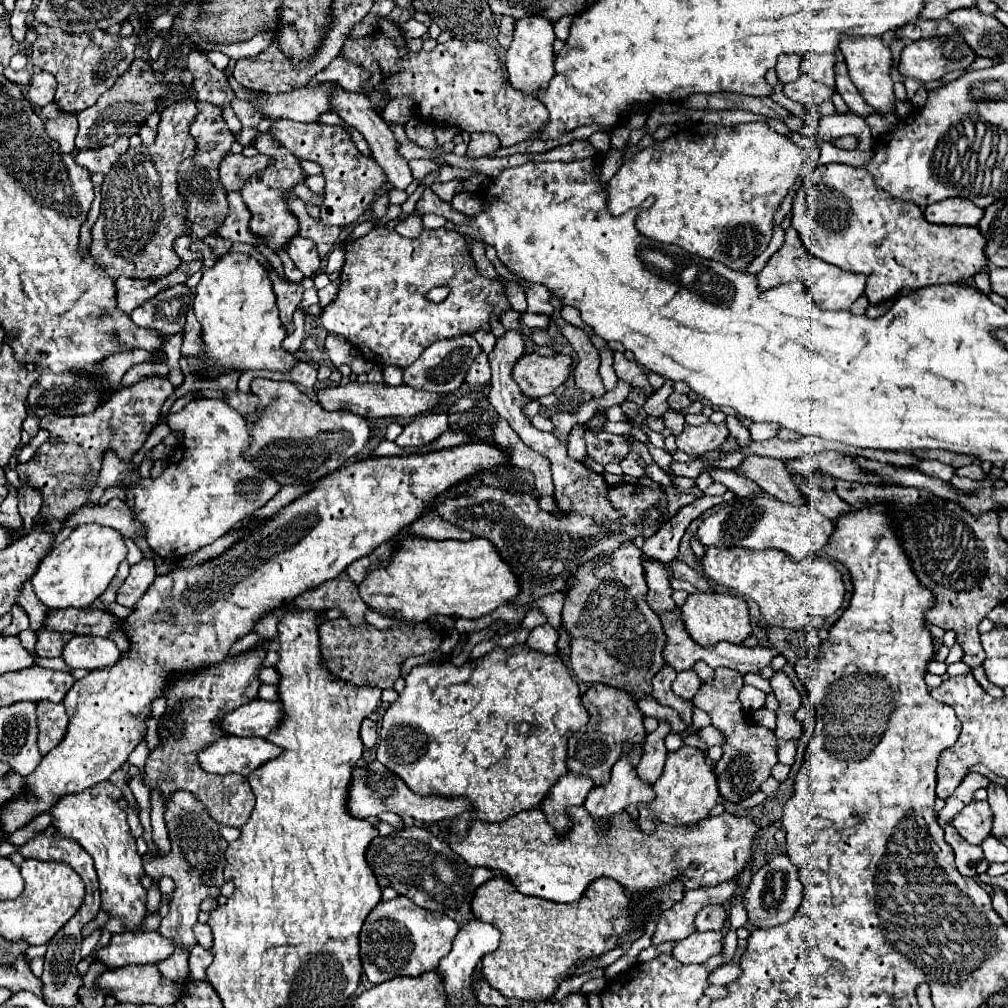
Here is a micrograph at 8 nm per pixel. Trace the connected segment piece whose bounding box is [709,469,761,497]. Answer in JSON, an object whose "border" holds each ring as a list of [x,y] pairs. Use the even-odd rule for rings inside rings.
{"border":[[[711,469],[709,475],[713,477],[713,481],[723,483],[737,497],[747,497],[747,495],[753,495],[753,493],[761,493],[759,485],[755,485],[753,481],[749,481],[745,477],[739,477],[735,471],[729,471],[729,469]]]}

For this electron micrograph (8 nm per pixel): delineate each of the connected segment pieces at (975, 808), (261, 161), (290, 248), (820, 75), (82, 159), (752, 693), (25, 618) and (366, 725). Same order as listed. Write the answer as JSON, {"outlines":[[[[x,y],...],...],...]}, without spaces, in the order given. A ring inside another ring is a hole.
{"outlines":[[[[973,801],[969,803],[961,813],[955,815],[955,829],[963,839],[967,839],[971,845],[981,845],[985,837],[991,833],[993,813],[987,801]]],[[[229,155],[221,165],[219,177],[223,187],[227,187],[227,191],[239,191],[245,179],[249,179],[249,175],[253,175],[259,169],[267,169],[271,163],[273,163],[273,157],[267,157],[267,155],[257,155],[253,159],[245,155]]],[[[293,235],[291,241],[287,243],[287,253],[293,259],[293,263],[303,271],[305,277],[311,277],[313,273],[317,273],[321,259],[319,259],[317,247],[311,239],[305,239],[301,235]]],[[[809,53],[803,59],[803,67],[801,71],[807,73],[809,77],[813,77],[815,81],[827,85],[827,87],[835,87],[835,79],[833,79],[833,65],[835,65],[835,55],[817,55],[817,53]]],[[[121,137],[115,145],[109,147],[99,147],[99,149],[77,149],[73,153],[75,163],[85,167],[89,175],[103,173],[107,175],[111,171],[111,165],[119,159],[121,153],[125,153],[129,147],[129,137]]],[[[745,685],[739,693],[739,699],[745,707],[745,711],[755,711],[755,709],[761,709],[765,705],[765,693],[753,685]]],[[[21,605],[11,607],[11,617],[13,617],[11,625],[1,635],[19,635],[21,631],[29,629],[29,615],[25,613],[25,609]]],[[[363,719],[361,741],[365,743],[365,747],[373,747],[377,743],[377,723],[373,719]]]]}

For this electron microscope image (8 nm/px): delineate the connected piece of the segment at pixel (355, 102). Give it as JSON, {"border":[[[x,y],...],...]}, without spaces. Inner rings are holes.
{"border":[[[333,89],[331,91],[331,111],[337,113],[343,121],[347,121],[349,125],[353,125],[369,143],[371,151],[373,151],[373,159],[383,167],[383,171],[387,173],[389,177],[389,183],[395,187],[395,189],[401,189],[401,191],[407,191],[407,187],[415,181],[413,179],[413,173],[409,169],[409,163],[407,159],[399,153],[399,143],[393,135],[393,131],[389,129],[389,125],[381,119],[379,113],[375,113],[371,109],[371,103],[367,101],[365,95],[361,93],[353,93],[353,91],[345,91],[345,89]]]}

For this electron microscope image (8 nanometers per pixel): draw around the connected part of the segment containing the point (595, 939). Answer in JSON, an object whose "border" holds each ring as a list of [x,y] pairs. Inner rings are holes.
{"border":[[[495,877],[477,889],[471,907],[477,919],[497,925],[501,931],[499,949],[489,953],[489,957],[483,957],[481,971],[485,973],[485,979],[505,997],[523,1001],[551,999],[559,983],[575,969],[585,961],[615,949],[623,935],[641,927],[641,919],[631,915],[627,891],[617,881],[605,877],[593,881],[581,901],[569,905],[523,895],[507,877]]]}

